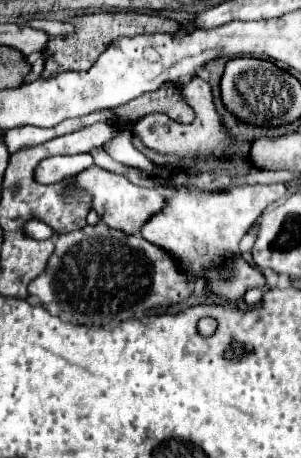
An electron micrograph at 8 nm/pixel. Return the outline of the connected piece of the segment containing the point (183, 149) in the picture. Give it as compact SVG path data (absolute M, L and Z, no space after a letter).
M192 77L184 83L178 83L178 89L182 91L184 101L194 109L196 117L190 125L182 125L178 121L172 121L168 115L164 113L150 113L146 117L142 117L136 125L134 125L134 133L140 135L140 139L144 141L144 145L148 145L150 149L156 149L160 153L178 153L182 157L196 157L198 153L212 153L212 155L220 155L222 151L234 147L234 141L228 137L226 129L222 127L222 119L214 107L212 101L212 91L208 85L206 77Z

